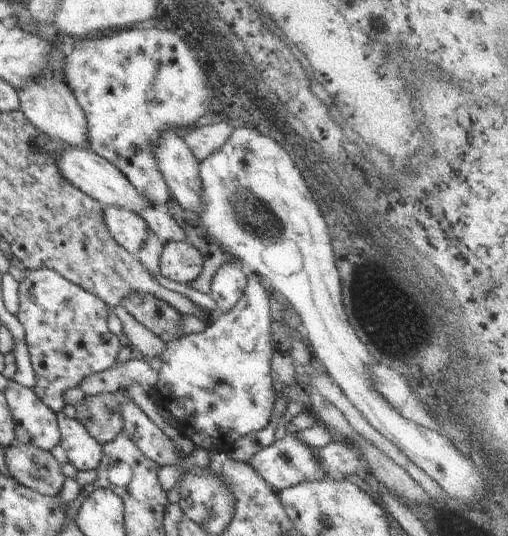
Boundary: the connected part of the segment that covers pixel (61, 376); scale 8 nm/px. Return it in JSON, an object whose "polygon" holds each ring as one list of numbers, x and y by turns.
{"polygon":[[50,268,26,270,25,278,19,283,19,312,16,317,25,329,25,338,30,354,31,364,36,376,36,384,31,390,55,414,67,404,64,392,79,385,89,375,107,371,116,363,120,353,119,337,108,327,109,305,82,286,68,281]]}

